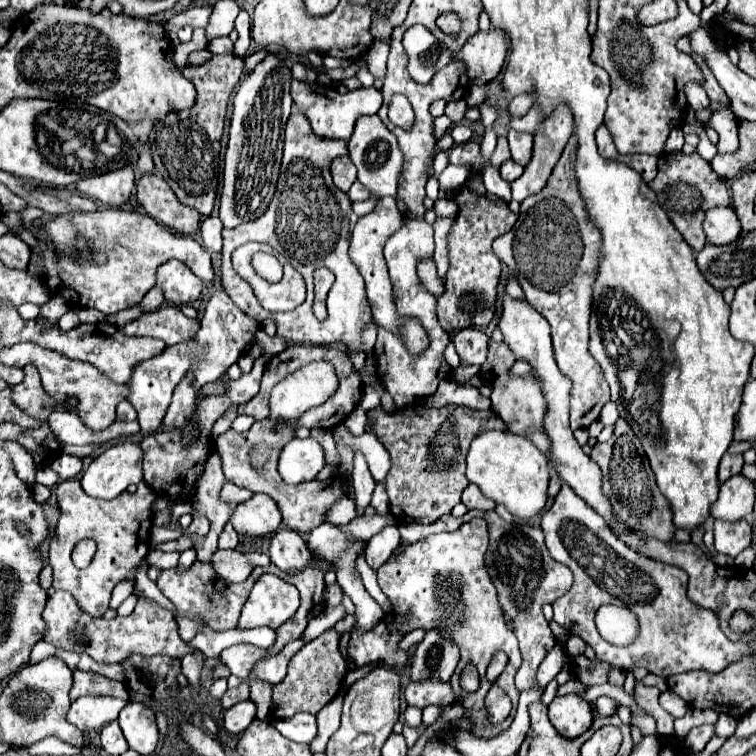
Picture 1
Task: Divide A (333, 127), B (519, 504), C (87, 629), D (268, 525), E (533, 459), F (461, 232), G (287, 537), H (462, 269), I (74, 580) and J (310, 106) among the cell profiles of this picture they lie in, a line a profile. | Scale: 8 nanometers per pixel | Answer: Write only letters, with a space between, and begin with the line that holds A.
A J
B E
C
D
F H
G
I

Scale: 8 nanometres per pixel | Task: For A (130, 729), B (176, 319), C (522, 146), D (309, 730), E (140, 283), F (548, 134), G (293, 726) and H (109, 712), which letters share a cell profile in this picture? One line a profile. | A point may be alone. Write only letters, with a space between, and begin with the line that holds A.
A
B
C
D G
E
F
H

